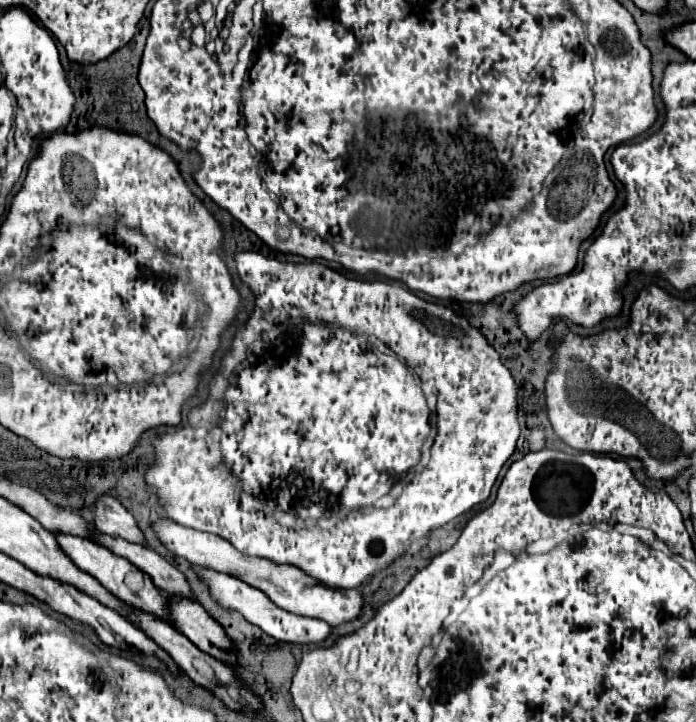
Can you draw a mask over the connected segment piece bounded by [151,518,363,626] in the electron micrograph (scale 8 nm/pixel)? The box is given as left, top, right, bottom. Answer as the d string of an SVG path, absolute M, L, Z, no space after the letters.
M157 520L151 522L151 528L155 532L155 536L161 540L161 544L175 556L181 556L185 560L189 560L191 564L197 566L207 566L213 568L217 572L225 572L231 574L243 582L247 582L253 588L263 590L263 594L267 594L267 598L271 598L271 602L275 606L279 606L281 610L287 610L291 614L299 614L299 616L307 616L307 618L317 618L323 622L329 622L329 626L339 626L343 622L349 622L353 618L357 618L359 610L361 610L361 594L357 590L339 590L339 588L329 588L321 582L317 582L315 578L307 576L303 570L289 566L289 564L273 564L265 558L253 558L253 556L245 556L239 550L235 550L225 538L217 536L217 534L207 534L201 530L193 530L187 526L181 526L177 522L171 520Z

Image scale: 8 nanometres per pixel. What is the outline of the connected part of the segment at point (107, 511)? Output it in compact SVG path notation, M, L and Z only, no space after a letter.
M101 494L97 508L101 506L101 514L95 514L95 528L103 534L111 534L111 536L121 536L129 542L139 542L145 544L141 530L137 528L133 516L123 508L123 504L109 496L109 494Z

